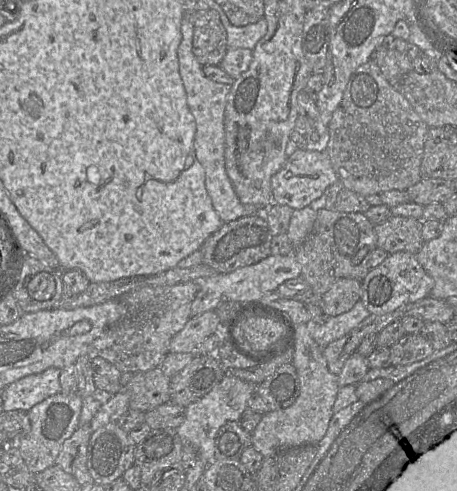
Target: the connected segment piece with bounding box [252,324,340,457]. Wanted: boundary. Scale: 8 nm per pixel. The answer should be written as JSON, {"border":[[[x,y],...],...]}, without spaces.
{"border":[[[312,324],[296,325],[292,364],[299,378],[300,391],[295,402],[287,408],[272,410],[262,415],[252,432],[252,446],[264,457],[277,451],[301,445],[317,445],[324,437],[340,388],[338,375],[332,374],[321,348],[312,337]]]}

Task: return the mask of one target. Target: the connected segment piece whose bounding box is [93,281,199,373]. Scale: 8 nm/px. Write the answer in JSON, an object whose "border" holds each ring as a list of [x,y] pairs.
{"border":[[[189,281],[172,286],[145,286],[119,296],[117,299],[126,306],[126,315],[93,341],[93,353],[115,365],[121,372],[144,372],[158,367],[169,353],[171,339],[191,318],[191,304],[198,291],[197,283]]]}

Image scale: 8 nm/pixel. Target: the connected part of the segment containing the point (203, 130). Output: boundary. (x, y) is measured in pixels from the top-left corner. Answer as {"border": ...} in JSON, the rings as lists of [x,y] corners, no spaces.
{"border":[[[185,13],[182,19],[181,34],[182,40],[177,50],[179,73],[185,88],[187,105],[196,122],[194,137],[195,156],[204,168],[205,187],[211,198],[213,208],[223,223],[263,213],[267,208],[245,205],[240,202],[226,173],[224,117],[227,96],[231,86],[212,81],[204,75],[202,71],[203,66],[197,61],[192,52],[193,24],[189,19],[189,13]]]}

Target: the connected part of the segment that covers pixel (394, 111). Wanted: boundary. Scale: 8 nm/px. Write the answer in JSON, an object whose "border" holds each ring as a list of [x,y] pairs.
{"border":[[[370,59],[352,74],[340,104],[333,112],[328,124],[326,152],[344,189],[364,197],[390,190],[406,191],[422,179],[421,162],[429,128],[400,90],[383,76],[374,59]]]}

